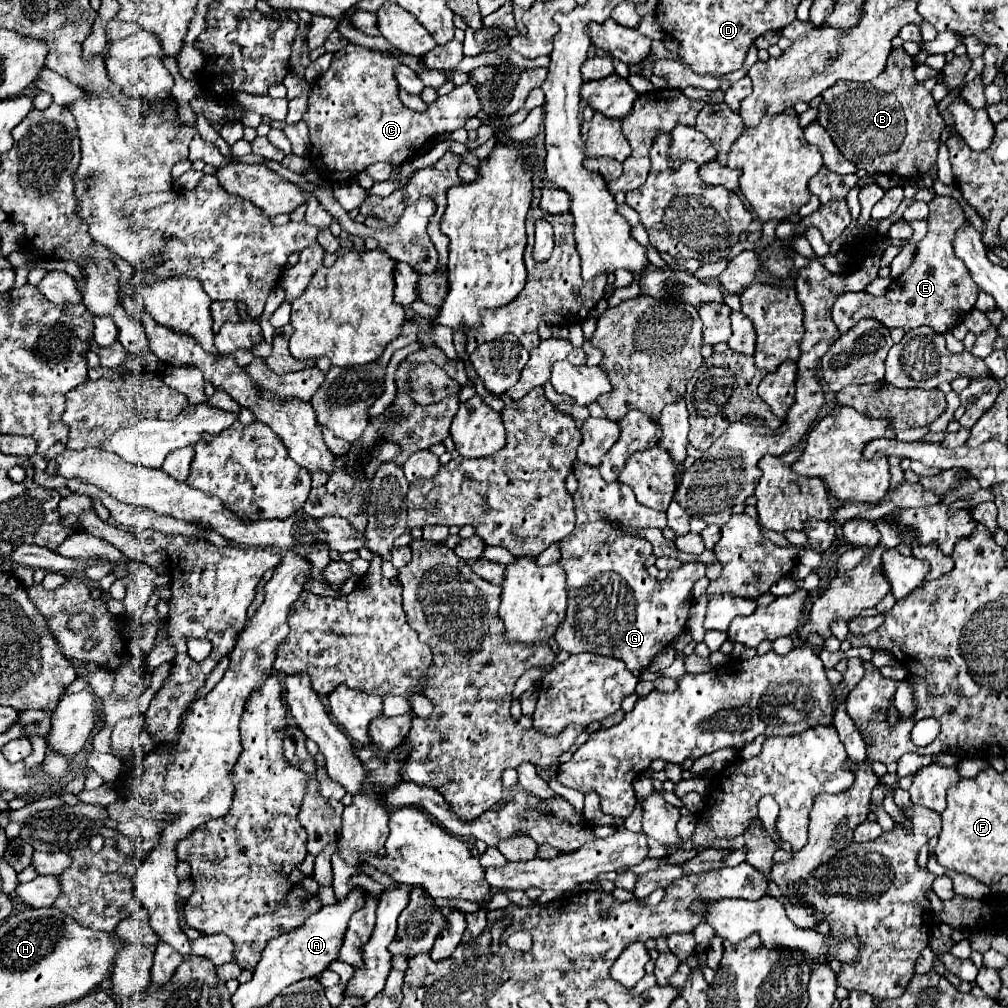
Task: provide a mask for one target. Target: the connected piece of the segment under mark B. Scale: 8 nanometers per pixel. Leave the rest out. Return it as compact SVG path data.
M891 49L887 65L871 81L837 81L823 93L817 121L831 133L843 157L867 173L923 177L937 159L939 135L945 127L937 103L914 78L913 59L903 49Z

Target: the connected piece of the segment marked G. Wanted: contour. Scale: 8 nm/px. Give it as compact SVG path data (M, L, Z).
M575 461L573 473L579 481L579 489L573 495L575 497L575 513L577 513L577 525L567 539L559 541L561 557L559 567L567 573L567 595L569 595L569 607L567 617L563 621L563 627L559 627L559 633L555 633L555 641L559 649L575 655L575 653L599 653L599 655L615 655L625 661L625 665L635 669L647 669L653 657L663 651L681 631L685 631L685 621L691 607L691 587L697 579L705 575L705 565L697 562L689 562L677 570L668 573L666 579L660 581L651 579L647 569L643 567L643 561L651 555L651 543L637 535L627 535L623 527L643 529L643 527L667 527L665 513L655 511L651 507L641 505L635 499L635 493L625 483L613 481L607 483L599 467L591 467L587 463Z

